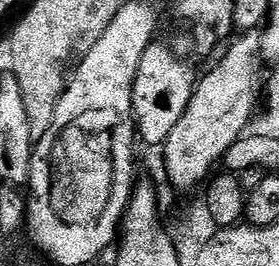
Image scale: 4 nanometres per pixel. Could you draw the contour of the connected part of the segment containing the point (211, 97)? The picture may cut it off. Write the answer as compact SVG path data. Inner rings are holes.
M258 30L240 34L239 40L201 75L185 113L181 113L181 121L163 142L163 167L177 190L187 191L202 184L216 170L215 163L217 167L228 149L242 138L242 130L252 120L257 109L255 97L261 93L259 37Z

